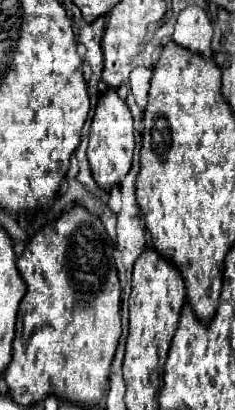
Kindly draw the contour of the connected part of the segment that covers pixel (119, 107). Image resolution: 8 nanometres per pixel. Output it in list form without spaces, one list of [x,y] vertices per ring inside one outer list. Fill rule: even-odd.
[[[107,89],[97,101],[95,117],[93,117],[91,131],[89,131],[89,149],[87,149],[93,179],[97,181],[99,187],[111,189],[113,185],[121,183],[121,179],[127,175],[131,167],[133,149],[135,149],[135,137],[133,137],[131,111],[127,103],[117,95],[115,89]]]

